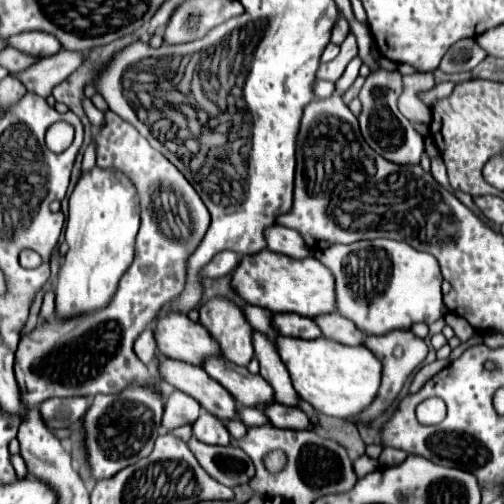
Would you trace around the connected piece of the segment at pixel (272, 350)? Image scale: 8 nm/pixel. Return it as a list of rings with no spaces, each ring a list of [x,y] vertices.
[[[254,330],[252,332],[252,346],[254,346],[254,356],[260,364],[260,376],[268,380],[272,390],[276,390],[276,402],[284,406],[300,406],[300,396],[292,388],[290,376],[286,366],[282,364],[276,346],[270,342],[270,338],[264,332]]]

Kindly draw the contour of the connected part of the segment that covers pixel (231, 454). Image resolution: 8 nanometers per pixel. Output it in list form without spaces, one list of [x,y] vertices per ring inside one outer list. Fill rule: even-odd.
[[[200,440],[188,442],[192,454],[200,462],[200,466],[220,484],[234,488],[240,484],[248,484],[254,476],[252,460],[234,446],[210,446]]]

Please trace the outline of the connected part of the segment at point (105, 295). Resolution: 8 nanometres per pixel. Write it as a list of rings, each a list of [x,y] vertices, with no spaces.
[[[94,168],[88,174],[82,174],[78,180],[74,194],[70,196],[70,214],[66,222],[66,242],[68,242],[68,254],[58,270],[56,280],[56,316],[58,318],[74,318],[76,314],[86,314],[98,308],[104,308],[108,302],[112,302],[118,280],[128,270],[134,258],[134,238],[138,234],[140,224],[140,204],[134,184],[118,170],[102,170]]]

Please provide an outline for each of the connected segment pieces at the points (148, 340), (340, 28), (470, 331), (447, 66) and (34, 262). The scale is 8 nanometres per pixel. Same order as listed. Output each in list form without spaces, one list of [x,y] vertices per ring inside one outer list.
[[[146,328],[138,336],[138,340],[134,342],[134,352],[146,366],[150,366],[154,362],[154,358],[156,358],[156,340],[154,340],[154,334],[152,334],[152,328]]]
[[[340,16],[340,22],[336,22],[336,26],[332,28],[332,38],[330,38],[330,42],[334,42],[334,44],[340,46],[340,44],[344,42],[344,38],[348,36],[348,32],[350,32],[348,22],[346,22],[344,16]]]
[[[448,312],[444,318],[446,318],[446,324],[452,326],[452,330],[456,332],[456,336],[458,336],[462,342],[466,342],[470,336],[476,334],[476,330],[474,330],[464,318],[460,318],[460,316],[456,316],[456,314],[450,314],[450,312]]]
[[[464,38],[448,48],[448,54],[444,54],[438,68],[448,74],[466,72],[472,70],[476,64],[480,64],[482,58],[486,58],[486,52],[478,46],[478,42],[474,38]]]
[[[26,249],[20,253],[19,262],[26,268],[36,268],[42,263],[42,258],[34,251]]]

